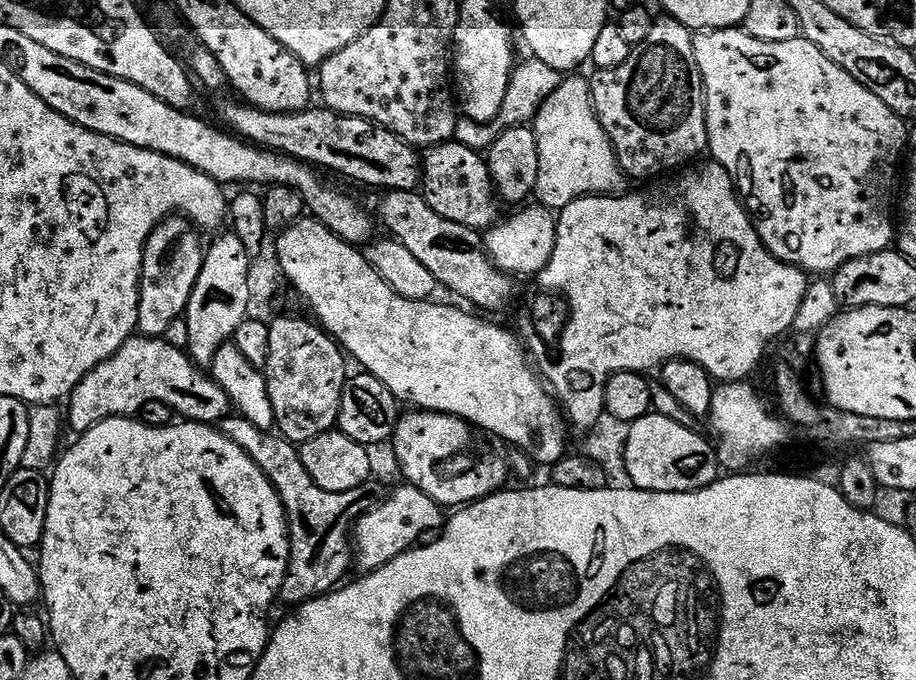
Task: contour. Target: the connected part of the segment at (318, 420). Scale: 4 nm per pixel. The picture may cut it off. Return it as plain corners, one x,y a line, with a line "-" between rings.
290,316
286,320
273,319
270,324
270,358
266,375
270,402
274,402
275,427
279,435
297,446
310,442
318,438
318,434
326,434
337,427
344,388
350,379
349,361
340,345
324,331
319,323
309,320
295,320

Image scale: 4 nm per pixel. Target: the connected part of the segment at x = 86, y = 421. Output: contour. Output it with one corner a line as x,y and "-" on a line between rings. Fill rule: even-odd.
133,338
115,352
105,364
100,364
76,387
66,408
66,420
72,423
76,434
88,432
103,420
115,416
129,418
140,414
147,404
157,400
192,422
219,425
229,415
230,405
224,391
216,387
211,375
204,376
193,364
187,351
175,348
164,338

